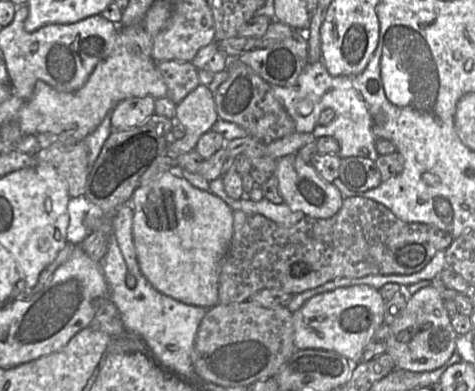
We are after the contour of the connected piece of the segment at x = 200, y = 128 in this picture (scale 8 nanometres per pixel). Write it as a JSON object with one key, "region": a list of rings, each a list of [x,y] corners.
{"region":[[[199,84],[176,105],[174,119],[184,126],[185,135],[178,141],[169,142],[167,153],[182,154],[195,150],[199,138],[213,129],[219,119],[212,91]]]}

